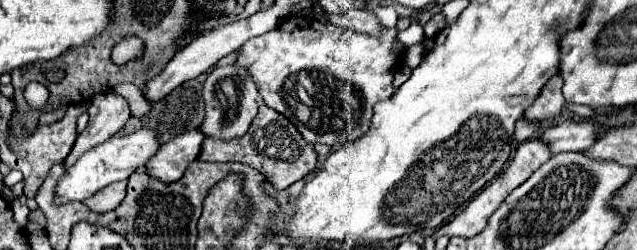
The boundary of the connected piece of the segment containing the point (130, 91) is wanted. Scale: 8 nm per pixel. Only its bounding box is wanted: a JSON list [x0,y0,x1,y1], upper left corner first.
[113,83,153,118]

